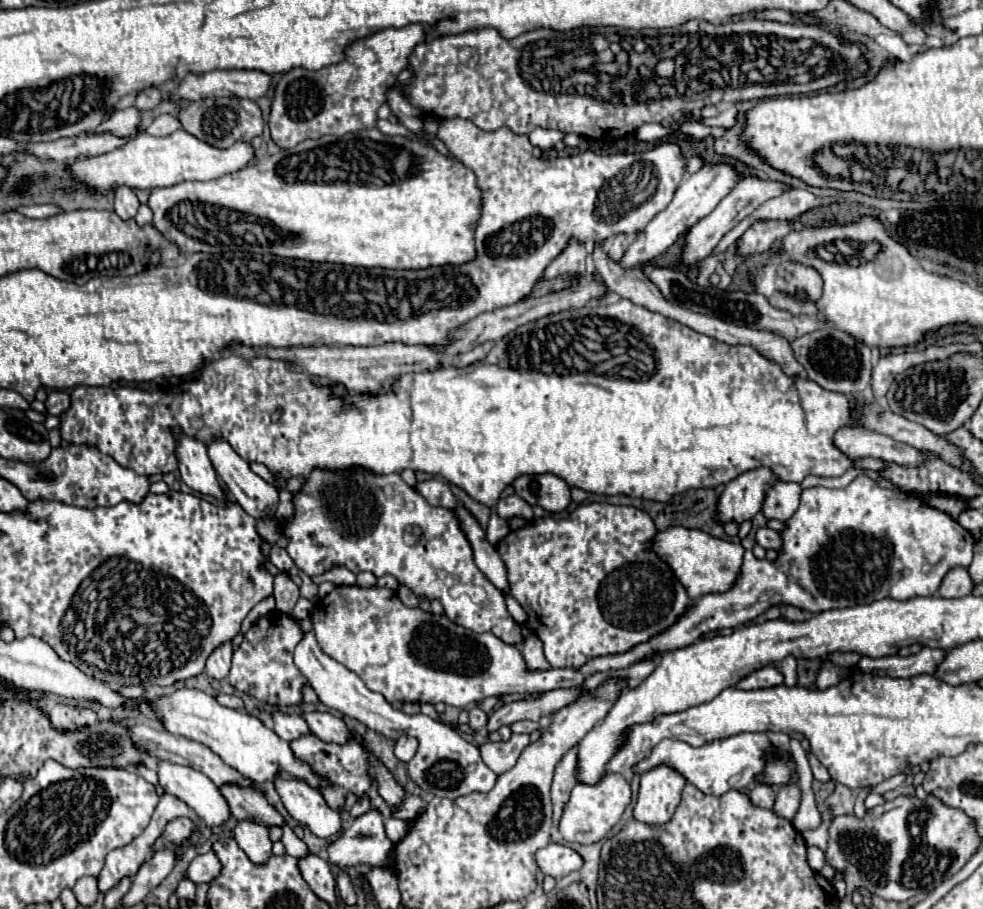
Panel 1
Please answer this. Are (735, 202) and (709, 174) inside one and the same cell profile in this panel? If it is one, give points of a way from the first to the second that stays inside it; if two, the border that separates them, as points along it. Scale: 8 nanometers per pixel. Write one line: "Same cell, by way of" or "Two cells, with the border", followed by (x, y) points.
Two cells, with the border (684, 237), (701, 218), (705, 218), (707, 214), (711, 214), (715, 210), (719, 202), (737, 186), (741, 178)

